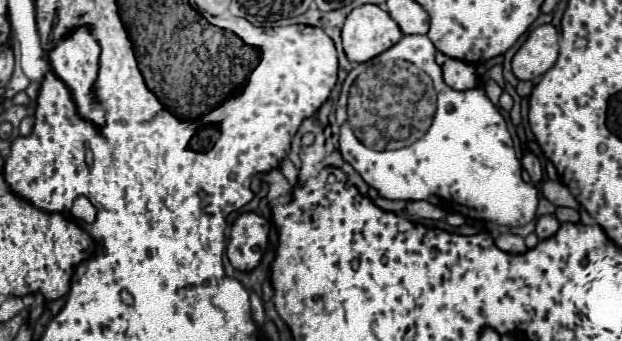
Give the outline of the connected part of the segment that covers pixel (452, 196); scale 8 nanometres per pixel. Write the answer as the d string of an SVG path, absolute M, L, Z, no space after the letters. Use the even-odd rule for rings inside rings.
M402 36L402 40L390 50L382 52L382 62L386 60L408 60L420 66L432 80L438 94L438 108L432 126L420 142L400 150L368 150L354 134L346 122L346 100L354 78L362 72L356 66L344 80L336 122L340 124L340 152L346 162L364 178L364 182L378 190L382 198L388 200L428 200L448 212L458 212L474 220L490 220L504 226L524 226L536 218L538 208L538 188L522 180L522 164L516 158L506 120L498 108L486 96L484 86L470 88L464 92L452 90L442 80L442 67L434 60L436 48L428 36Z

